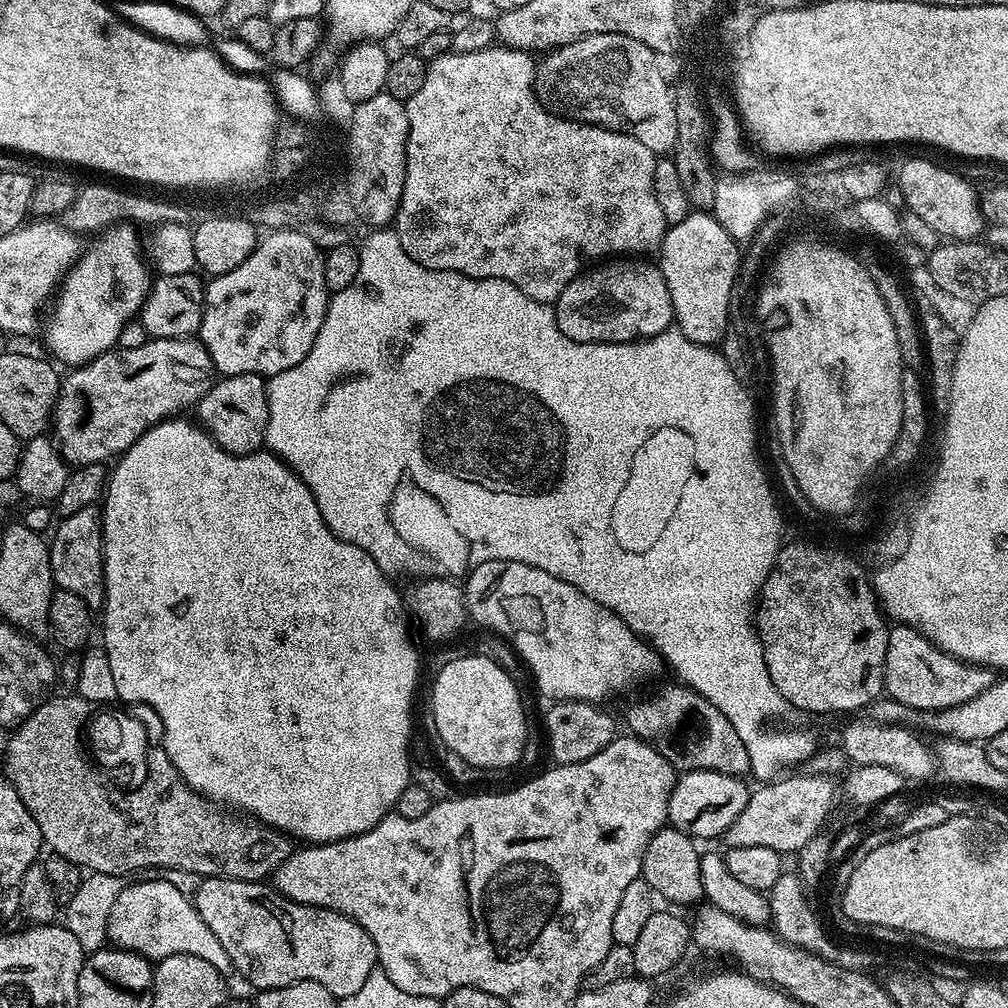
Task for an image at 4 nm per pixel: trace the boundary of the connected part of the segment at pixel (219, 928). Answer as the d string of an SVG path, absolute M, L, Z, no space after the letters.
M210 876L201 879L199 883L196 896L194 895L197 913L213 930L218 941L222 942L223 949L232 959L233 969L237 973L240 971L253 984L253 989L281 988L293 984L295 980L309 980L322 982L322 986L326 986L326 990L330 990L332 996L343 998L350 994L358 994L368 975L378 966L376 947L370 934L366 934L366 930L362 930L358 922L334 910L315 908L309 904L288 900L268 882Z

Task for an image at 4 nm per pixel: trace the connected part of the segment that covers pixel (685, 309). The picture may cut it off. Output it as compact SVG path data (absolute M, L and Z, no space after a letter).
M704 210L689 211L686 219L665 231L664 242L658 249L658 267L670 290L675 327L690 342L716 346L729 331L731 287L739 272L741 255L741 245L715 216Z

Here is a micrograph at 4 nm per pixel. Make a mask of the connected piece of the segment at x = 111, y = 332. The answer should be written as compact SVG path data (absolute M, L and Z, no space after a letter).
M119 223L101 231L61 280L54 296L56 309L42 324L44 344L61 365L88 364L102 353L113 351L121 343L124 327L137 319L148 296L150 264L142 247L142 236L140 240L135 230L131 223Z

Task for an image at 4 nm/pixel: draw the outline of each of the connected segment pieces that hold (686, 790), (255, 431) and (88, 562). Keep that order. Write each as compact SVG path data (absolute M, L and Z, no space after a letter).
M685 771L671 792L667 819L669 825L696 840L721 837L745 809L750 790L744 783L741 777L718 774L717 771Z
M258 374L226 376L217 379L212 389L194 405L195 419L222 449L235 456L249 456L265 447L268 425L268 386Z
M96 506L83 508L78 510L78 514L65 516L59 522L61 524L55 525L50 536L50 562L55 587L62 592L78 594L90 609L103 609L104 529L101 509Z

